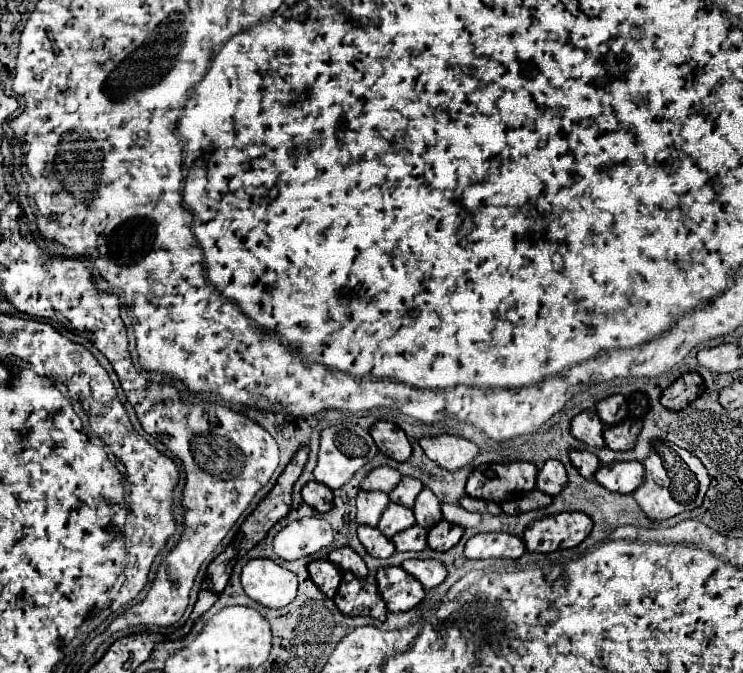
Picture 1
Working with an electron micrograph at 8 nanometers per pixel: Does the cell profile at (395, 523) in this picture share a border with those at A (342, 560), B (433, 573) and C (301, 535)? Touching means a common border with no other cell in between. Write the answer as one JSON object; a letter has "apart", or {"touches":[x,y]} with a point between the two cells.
{"A":"apart","B":"apart","C":"apart"}

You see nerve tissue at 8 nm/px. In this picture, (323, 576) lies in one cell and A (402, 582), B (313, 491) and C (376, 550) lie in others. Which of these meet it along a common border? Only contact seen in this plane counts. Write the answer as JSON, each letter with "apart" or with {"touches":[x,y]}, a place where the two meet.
{"A":"apart","B":"apart","C":"apart"}

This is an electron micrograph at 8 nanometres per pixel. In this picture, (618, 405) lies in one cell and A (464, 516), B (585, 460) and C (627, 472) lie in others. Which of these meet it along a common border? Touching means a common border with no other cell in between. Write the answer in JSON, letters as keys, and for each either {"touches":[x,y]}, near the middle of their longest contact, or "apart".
{"A":"apart","B":"apart","C":"apart"}

